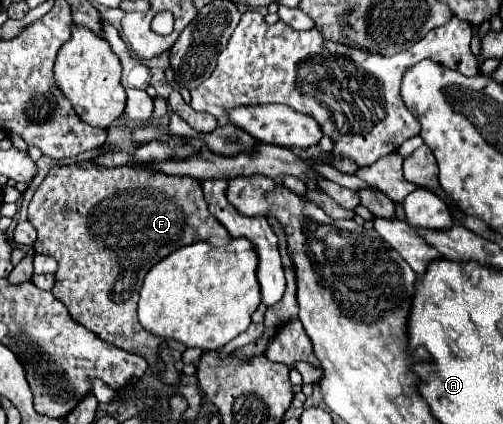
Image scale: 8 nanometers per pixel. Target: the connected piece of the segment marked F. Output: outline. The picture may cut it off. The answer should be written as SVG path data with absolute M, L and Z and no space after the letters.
M93 161L53 167L29 203L29 223L37 229L37 241L33 245L35 253L51 255L59 263L51 291L67 307L69 315L93 331L99 339L129 353L141 355L151 367L159 365L157 351L163 339L143 329L137 319L139 289L145 275L155 263L185 245L197 241L207 241L209 245L227 245L231 239L225 227L213 215L209 215L197 179L171 177L153 169L109 169Z

